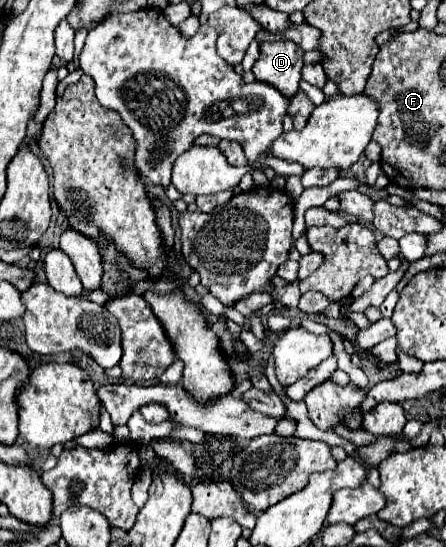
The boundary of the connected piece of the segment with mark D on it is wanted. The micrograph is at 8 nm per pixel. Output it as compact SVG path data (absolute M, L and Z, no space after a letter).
M290 40L262 42L260 56L252 68L256 80L276 86L284 96L292 98L302 80L304 50Z

